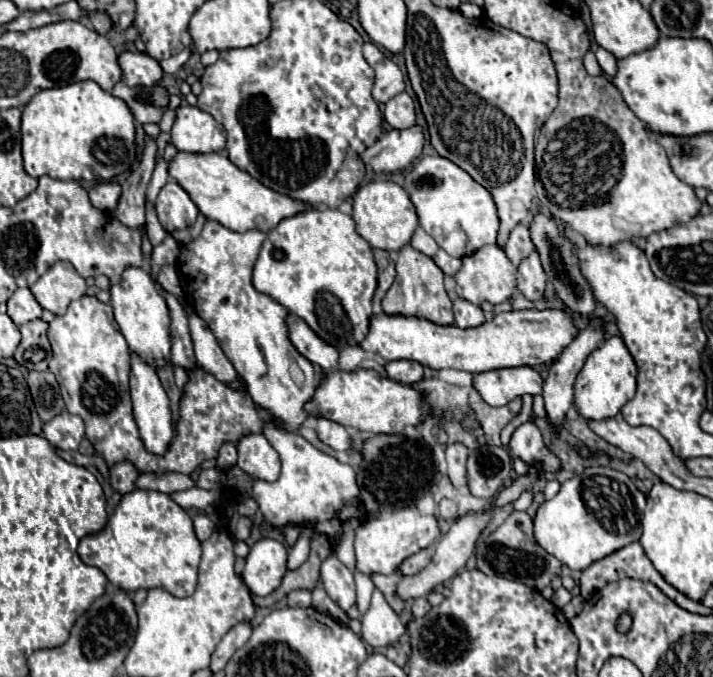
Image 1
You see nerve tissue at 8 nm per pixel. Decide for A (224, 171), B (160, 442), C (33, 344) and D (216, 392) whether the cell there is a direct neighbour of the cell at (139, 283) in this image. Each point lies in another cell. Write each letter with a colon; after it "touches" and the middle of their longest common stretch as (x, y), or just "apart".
A: apart
B: touches (143, 360)
C: apart
D: touches (119, 328)

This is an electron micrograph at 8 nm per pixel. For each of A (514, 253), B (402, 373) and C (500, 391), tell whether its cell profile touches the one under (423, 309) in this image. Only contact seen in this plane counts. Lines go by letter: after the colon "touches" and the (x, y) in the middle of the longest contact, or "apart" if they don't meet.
A: apart
B: apart
C: apart

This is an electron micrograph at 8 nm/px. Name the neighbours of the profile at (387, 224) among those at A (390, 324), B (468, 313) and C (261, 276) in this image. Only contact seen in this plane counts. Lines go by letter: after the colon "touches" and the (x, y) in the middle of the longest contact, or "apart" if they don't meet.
A: apart
B: apart
C: touches (358, 232)

